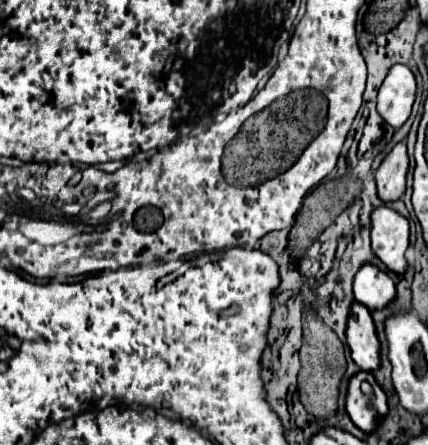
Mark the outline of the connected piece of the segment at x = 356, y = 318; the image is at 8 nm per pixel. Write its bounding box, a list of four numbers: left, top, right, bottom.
[347,302,379,370]

